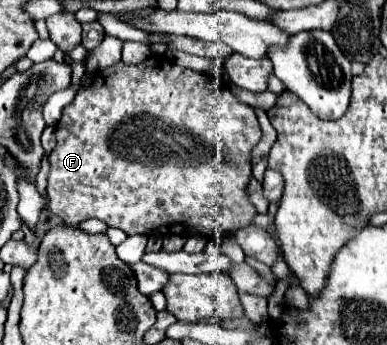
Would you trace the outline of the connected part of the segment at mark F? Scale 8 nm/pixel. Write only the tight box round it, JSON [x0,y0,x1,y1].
[47,55,261,237]

